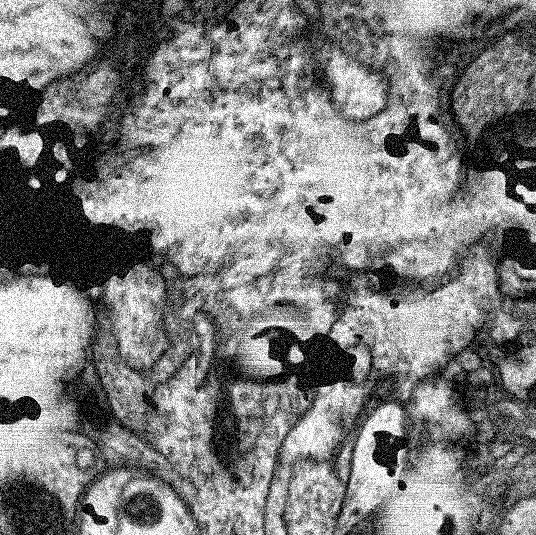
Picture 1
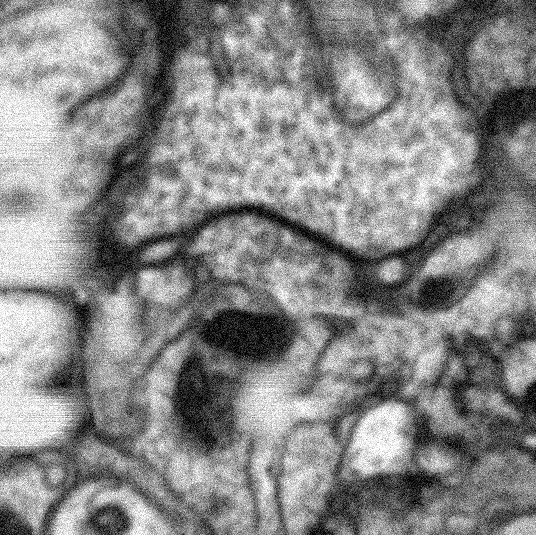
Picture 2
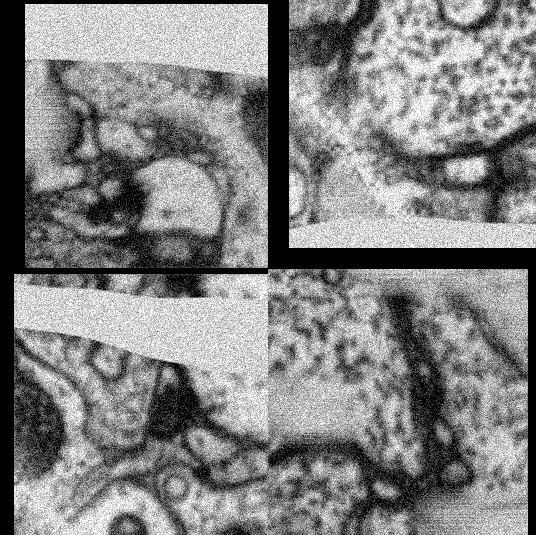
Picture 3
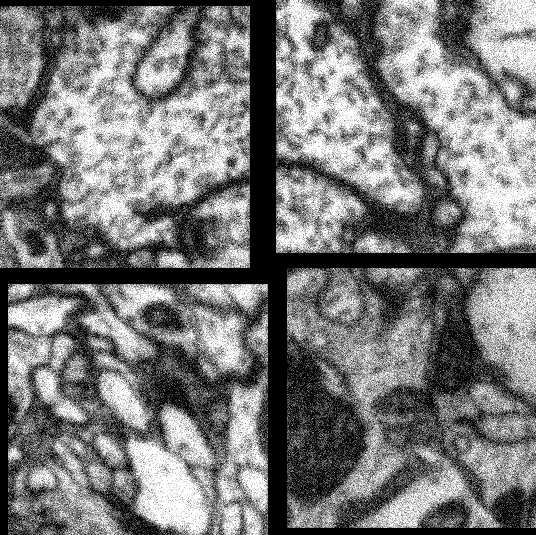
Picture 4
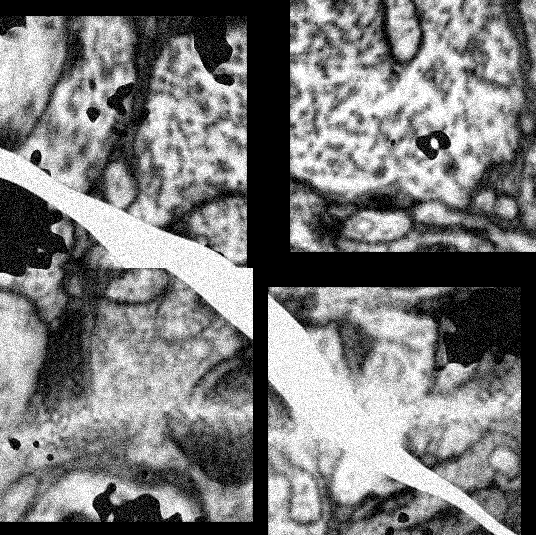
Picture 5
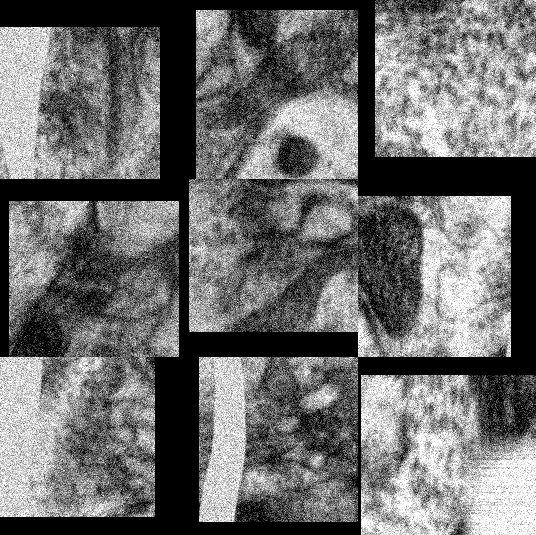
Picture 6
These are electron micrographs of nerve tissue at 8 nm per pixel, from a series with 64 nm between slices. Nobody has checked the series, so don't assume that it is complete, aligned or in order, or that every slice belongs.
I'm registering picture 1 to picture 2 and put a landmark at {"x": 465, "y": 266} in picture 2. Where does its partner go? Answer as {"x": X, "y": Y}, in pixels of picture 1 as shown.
{"x": 423, "y": 275}

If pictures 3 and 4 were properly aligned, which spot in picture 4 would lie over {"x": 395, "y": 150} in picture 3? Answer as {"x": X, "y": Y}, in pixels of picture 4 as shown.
{"x": 111, "y": 241}

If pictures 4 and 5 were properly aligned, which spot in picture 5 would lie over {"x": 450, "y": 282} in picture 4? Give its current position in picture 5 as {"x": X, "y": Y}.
{"x": 72, "y": 311}

